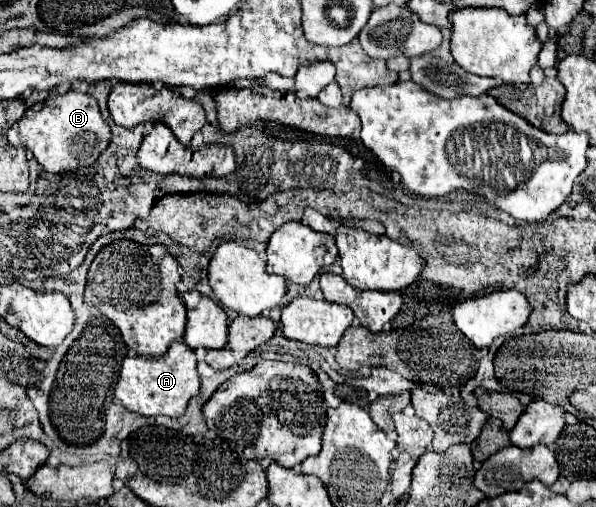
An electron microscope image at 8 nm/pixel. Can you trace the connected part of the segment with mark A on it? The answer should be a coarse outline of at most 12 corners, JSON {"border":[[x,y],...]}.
{"border":[[196,354],[128,356],[114,396],[142,416],[184,414],[200,392]]}

